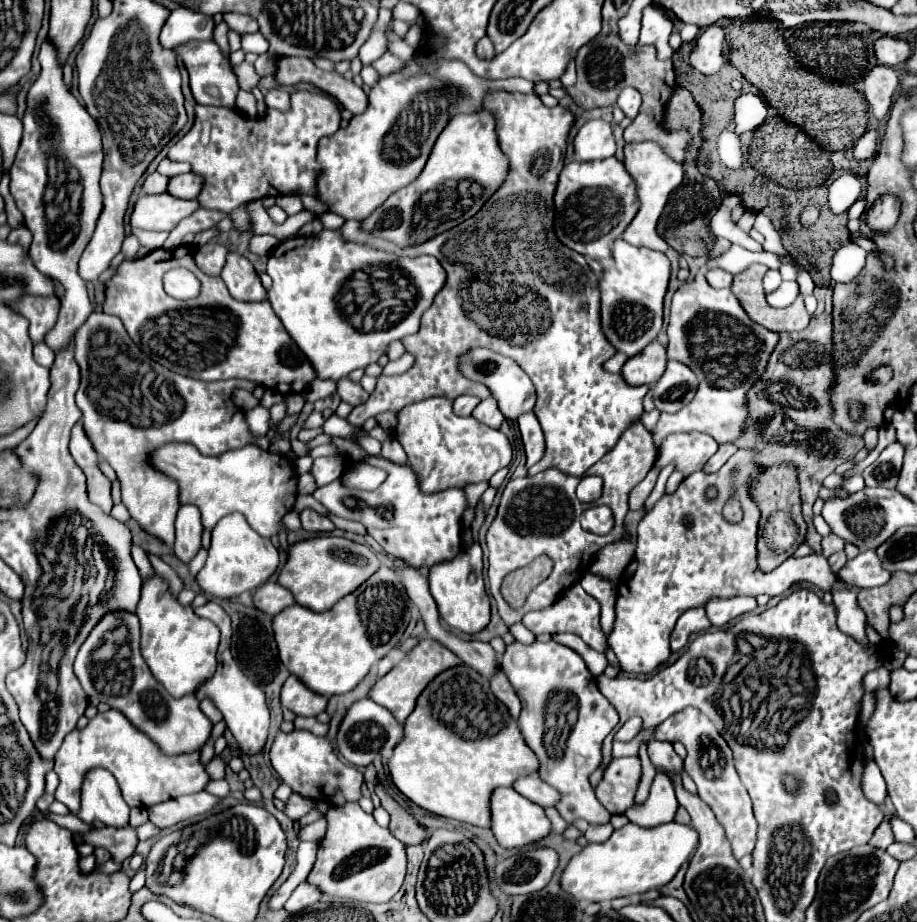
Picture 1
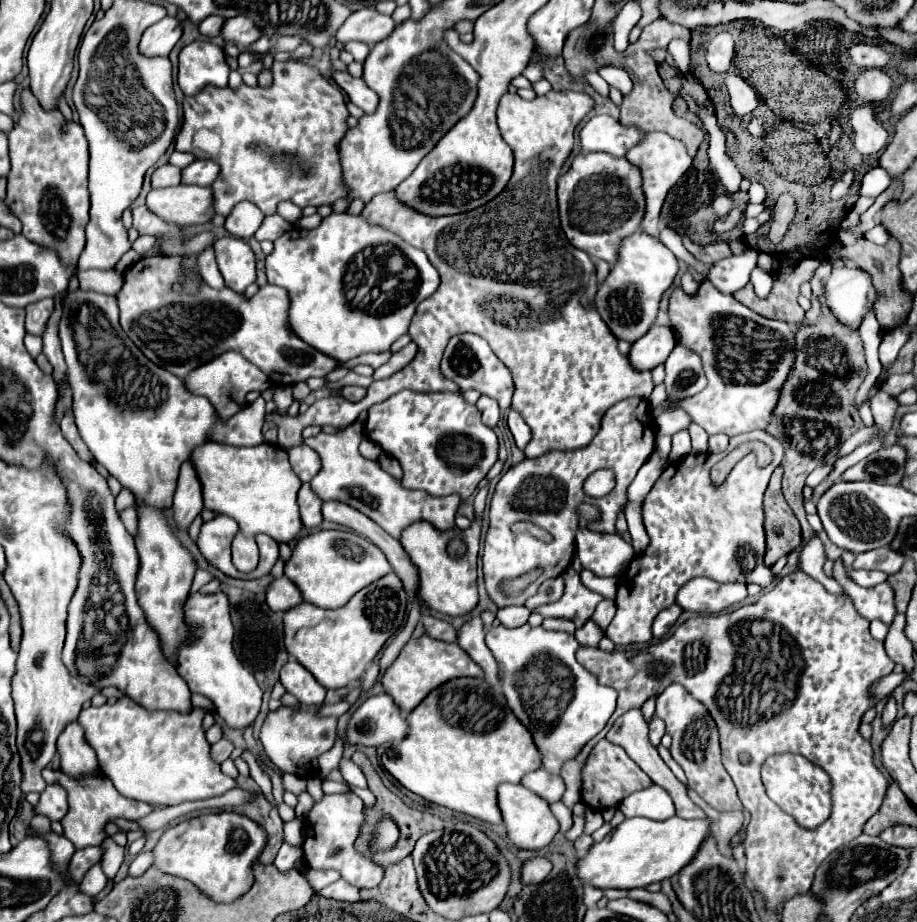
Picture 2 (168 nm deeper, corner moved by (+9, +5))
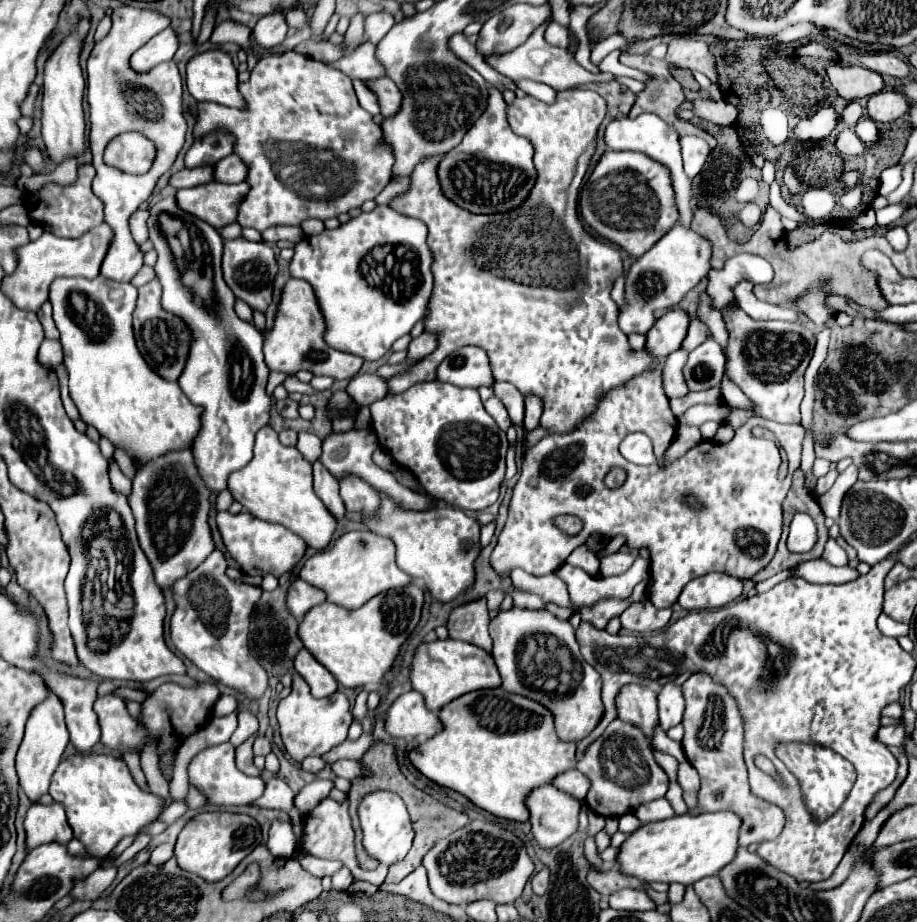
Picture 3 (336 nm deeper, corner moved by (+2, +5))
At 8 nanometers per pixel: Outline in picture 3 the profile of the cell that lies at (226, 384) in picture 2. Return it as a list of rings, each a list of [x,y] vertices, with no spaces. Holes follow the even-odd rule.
[[[168,196],[168,198],[158,200],[150,208],[148,234],[150,234],[148,238],[154,244],[154,250],[158,252],[158,262],[154,270],[156,270],[156,278],[162,284],[162,308],[182,318],[192,334],[188,360],[186,360],[182,376],[178,378],[178,384],[194,406],[202,406],[200,432],[194,438],[194,458],[196,458],[198,470],[202,472],[202,480],[206,480],[206,486],[214,492],[220,492],[226,488],[228,476],[234,470],[248,464],[248,460],[252,458],[254,436],[270,420],[272,398],[266,394],[266,382],[268,382],[270,370],[266,368],[264,354],[262,354],[264,338],[252,324],[240,320],[234,312],[236,296],[226,286],[222,278],[222,266],[220,266],[224,240],[214,226],[202,222],[196,216],[190,216],[176,204],[174,196]]]

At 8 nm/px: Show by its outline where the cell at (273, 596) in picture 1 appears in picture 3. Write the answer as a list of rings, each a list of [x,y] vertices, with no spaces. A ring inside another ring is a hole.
[[[298,578],[298,580],[292,582],[292,586],[290,586],[290,590],[288,590],[286,604],[288,604],[290,612],[292,612],[298,620],[302,620],[304,614],[306,614],[310,608],[322,604],[324,600],[326,600],[324,590],[320,590],[320,588],[316,588],[316,586],[312,586],[312,584],[308,584],[308,582],[304,582],[304,580]]]

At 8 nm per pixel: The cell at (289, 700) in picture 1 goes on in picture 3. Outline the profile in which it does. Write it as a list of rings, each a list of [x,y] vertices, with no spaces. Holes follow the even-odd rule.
[[[302,648],[296,654],[294,660],[294,670],[302,674],[302,678],[308,682],[312,696],[314,698],[326,698],[338,690],[338,680],[332,676],[330,670],[326,670],[312,654],[308,648]]]

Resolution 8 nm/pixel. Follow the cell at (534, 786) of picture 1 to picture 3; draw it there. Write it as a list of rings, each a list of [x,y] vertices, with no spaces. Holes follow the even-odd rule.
[[[580,770],[564,772],[556,780],[552,780],[552,784],[560,790],[566,790],[570,796],[574,796],[578,800],[584,800],[588,794],[588,788],[590,788],[590,780]]]

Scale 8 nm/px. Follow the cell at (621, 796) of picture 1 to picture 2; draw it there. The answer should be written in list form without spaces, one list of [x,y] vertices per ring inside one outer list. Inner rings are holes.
[[[601,740],[591,756],[587,758],[587,764],[583,768],[583,790],[581,790],[581,800],[593,808],[593,810],[605,810],[613,804],[619,804],[625,796],[631,792],[637,792],[641,788],[647,788],[651,784],[651,778],[643,774],[643,770],[627,756],[627,752],[607,740]]]

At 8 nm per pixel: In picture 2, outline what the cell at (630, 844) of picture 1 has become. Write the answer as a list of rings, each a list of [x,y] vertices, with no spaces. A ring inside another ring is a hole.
[[[673,816],[663,822],[649,818],[623,820],[601,842],[593,842],[589,852],[577,862],[577,878],[593,888],[645,888],[651,882],[661,882],[675,876],[699,850],[709,836],[709,820],[683,820]]]

